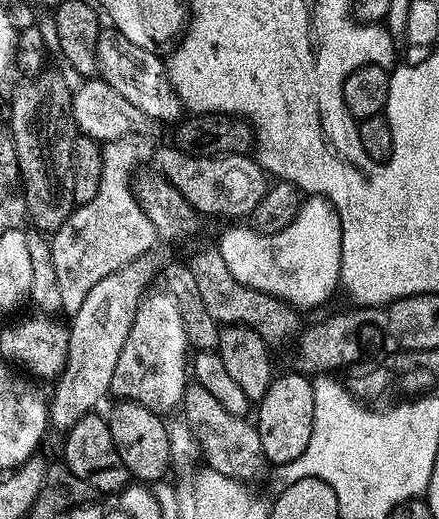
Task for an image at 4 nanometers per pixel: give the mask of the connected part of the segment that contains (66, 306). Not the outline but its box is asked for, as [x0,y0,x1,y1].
[52,182,157,316]

